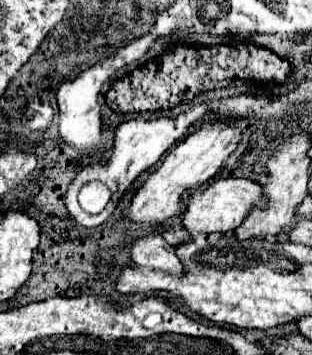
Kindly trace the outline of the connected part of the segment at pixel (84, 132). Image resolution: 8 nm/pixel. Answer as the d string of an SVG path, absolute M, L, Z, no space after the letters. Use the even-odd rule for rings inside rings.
M95 63L87 71L83 71L77 79L67 81L57 91L59 105L59 133L67 145L73 145L79 151L101 151L101 107L99 107L99 91L103 83L107 83L113 75L113 63Z

